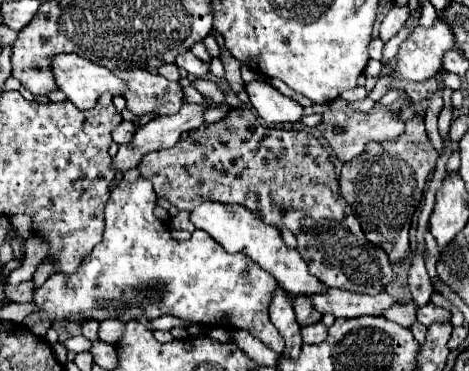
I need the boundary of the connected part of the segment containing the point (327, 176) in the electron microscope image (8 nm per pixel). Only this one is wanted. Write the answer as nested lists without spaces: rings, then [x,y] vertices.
[[[232,108],[226,118],[216,124],[206,124],[188,134],[172,148],[150,152],[140,162],[140,174],[154,184],[156,196],[164,196],[178,210],[194,210],[204,200],[222,204],[242,204],[258,212],[266,224],[288,228],[296,240],[296,250],[306,260],[308,270],[324,286],[350,290],[358,294],[378,294],[392,280],[392,268],[384,250],[370,244],[350,208],[338,192],[338,176],[326,146],[308,130],[266,128],[248,108]]]

